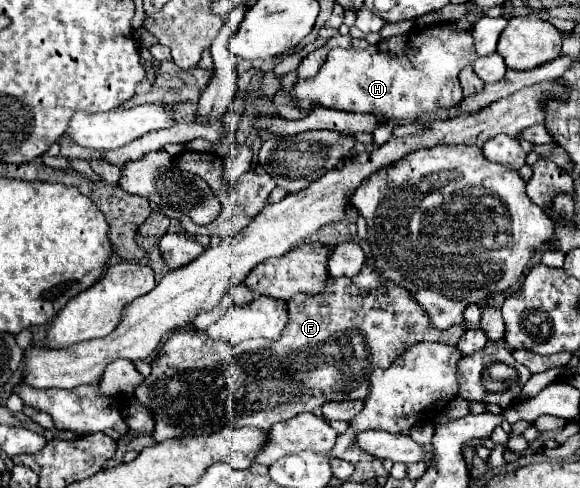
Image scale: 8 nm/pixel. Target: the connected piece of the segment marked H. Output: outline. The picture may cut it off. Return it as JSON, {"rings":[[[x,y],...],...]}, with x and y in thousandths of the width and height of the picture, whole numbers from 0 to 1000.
{"rings":[[[803,41],[772,45],[752,57],[731,57],[717,70],[703,66],[672,82],[659,82],[631,102],[579,98],[566,111],[559,139],[538,164],[514,164],[503,189],[503,205],[517,205],[521,217],[548,209],[562,221],[593,230],[634,230],[659,234],[659,266],[645,266],[645,291],[666,295],[676,283],[679,246],[700,246],[714,254],[731,230],[772,225],[793,213],[797,180],[790,152],[800,135],[814,135],[821,123],[814,49]]]}

